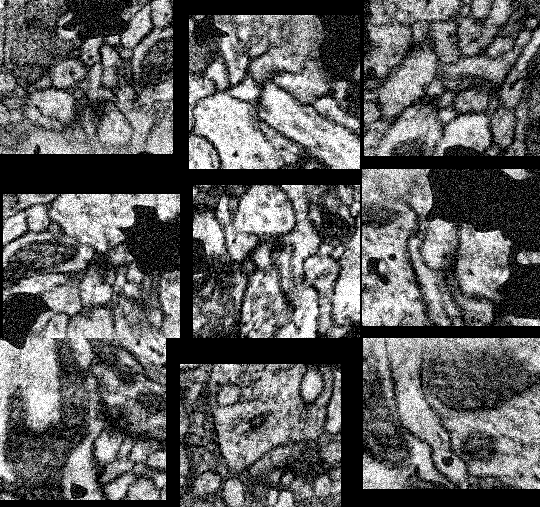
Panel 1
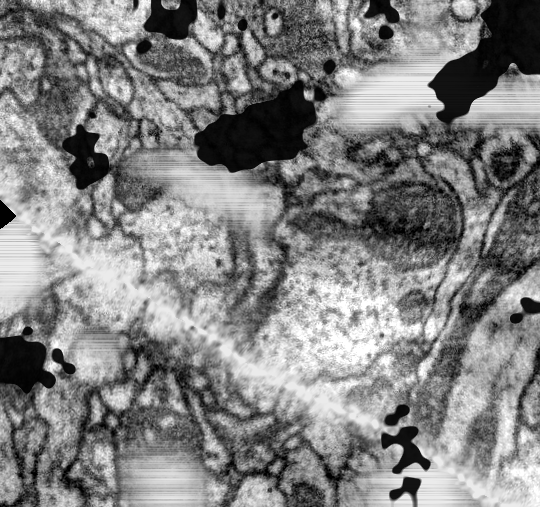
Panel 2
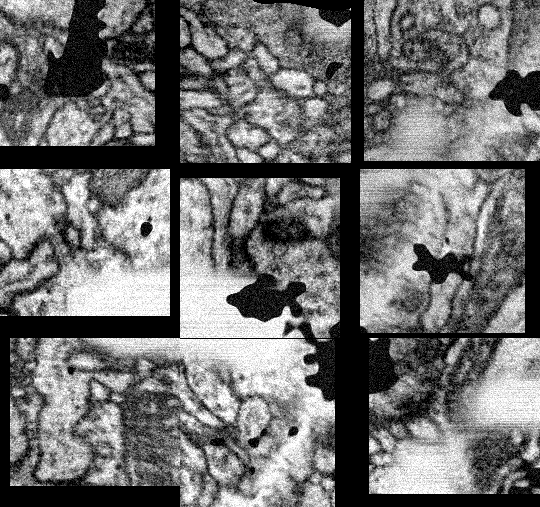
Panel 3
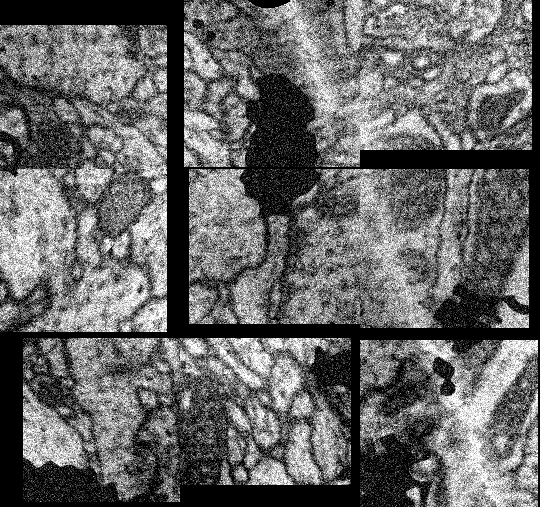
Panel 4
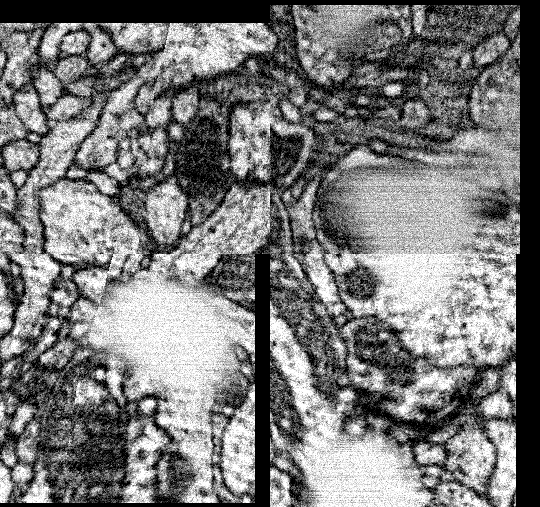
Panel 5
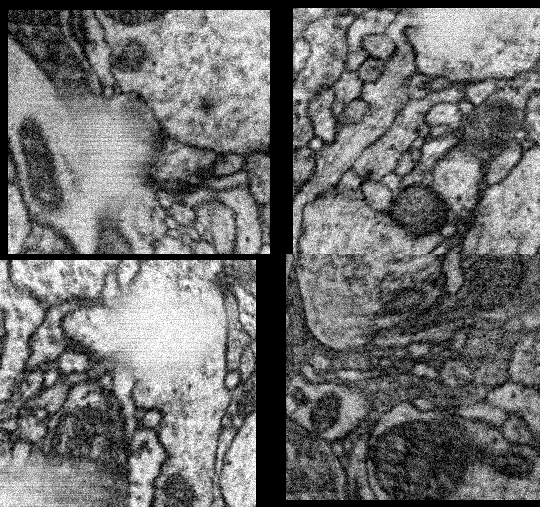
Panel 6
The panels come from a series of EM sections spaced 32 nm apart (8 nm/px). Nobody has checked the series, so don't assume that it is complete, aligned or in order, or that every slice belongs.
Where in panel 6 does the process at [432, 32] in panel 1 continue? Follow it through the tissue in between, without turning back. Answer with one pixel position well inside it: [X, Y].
[260, 167]

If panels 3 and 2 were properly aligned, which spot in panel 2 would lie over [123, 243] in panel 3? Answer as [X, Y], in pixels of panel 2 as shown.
[137, 239]

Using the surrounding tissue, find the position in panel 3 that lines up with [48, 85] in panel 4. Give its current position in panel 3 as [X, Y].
[42, 24]

